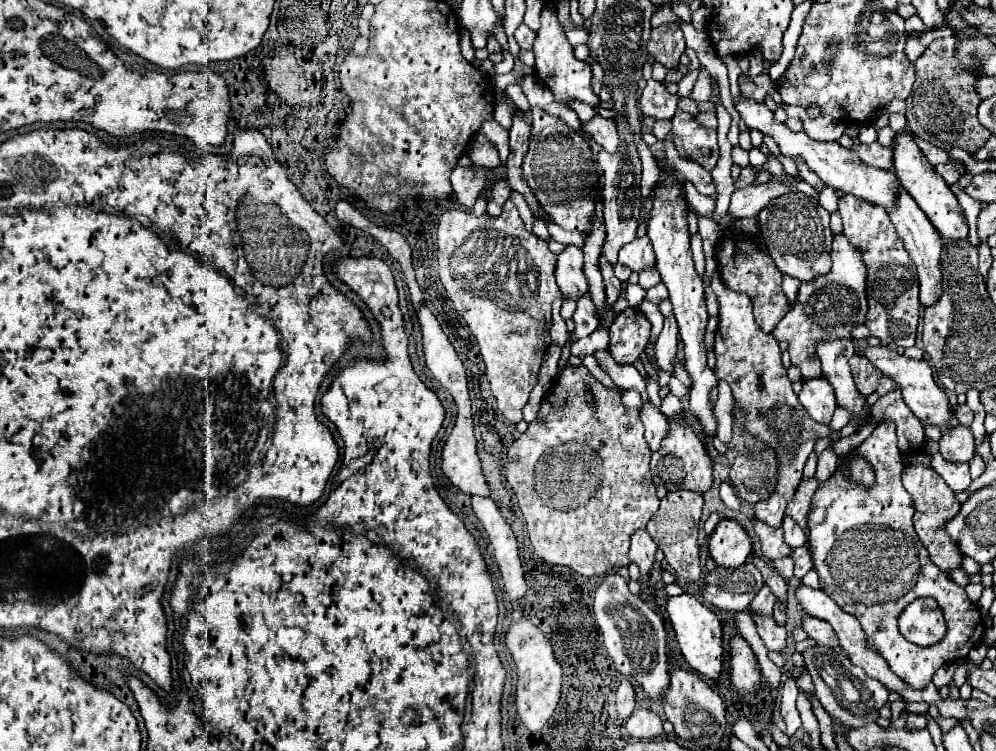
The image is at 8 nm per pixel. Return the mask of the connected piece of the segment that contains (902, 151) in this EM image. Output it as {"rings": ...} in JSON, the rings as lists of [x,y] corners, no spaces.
{"rings":[[[907,129],[895,133],[893,163],[895,163],[895,173],[897,173],[903,189],[913,195],[913,199],[923,209],[923,213],[929,217],[933,227],[941,233],[941,237],[945,237],[945,239],[963,239],[967,235],[969,227],[967,227],[967,219],[963,215],[963,209],[957,203],[957,197],[951,193],[949,185],[943,181],[943,177],[935,171],[935,167],[921,153],[921,149],[915,143],[913,133],[909,133]]]}

